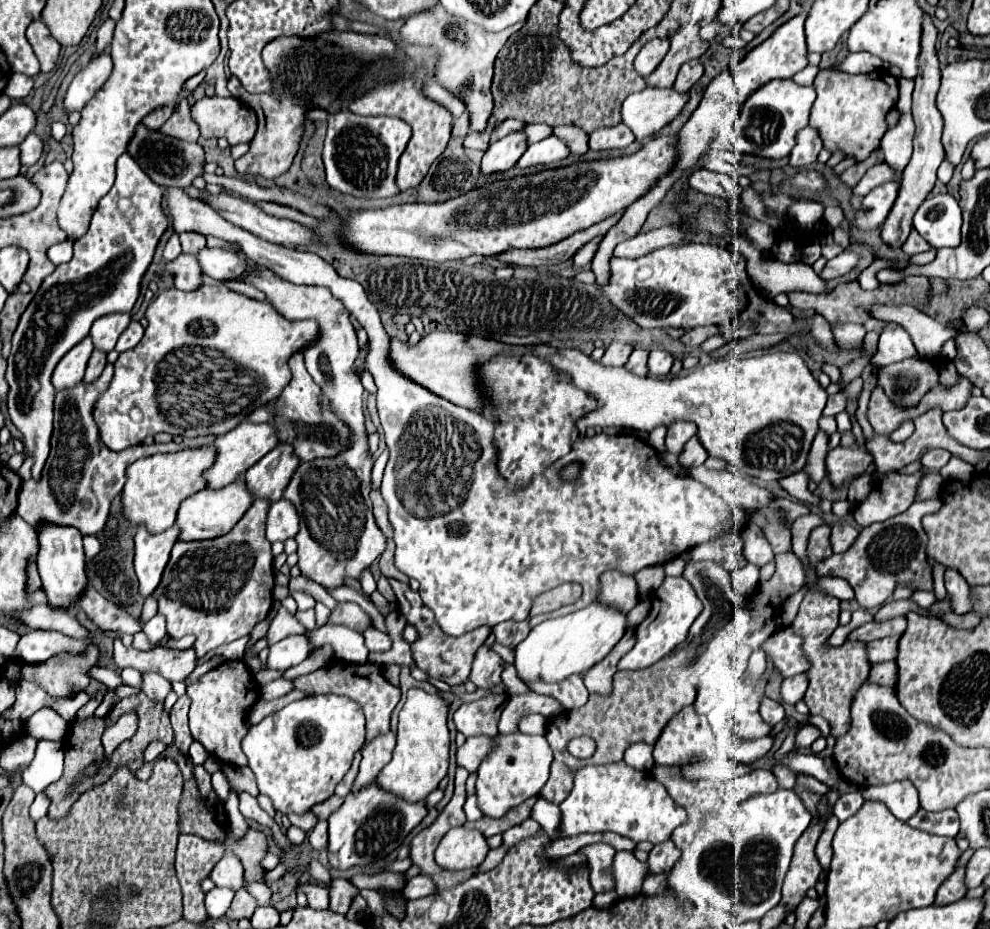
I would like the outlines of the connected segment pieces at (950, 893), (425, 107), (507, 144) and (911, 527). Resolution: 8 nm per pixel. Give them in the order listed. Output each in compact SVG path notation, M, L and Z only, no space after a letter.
M961 855L957 867L955 867L955 873L939 887L937 895L935 895L935 901L933 905L949 905L949 903L955 903L959 899L965 897L965 885L963 885L963 873L965 873L965 863L967 863L967 855Z
M413 75L413 77L399 79L397 83L389 83L389 85L381 83L373 91L365 93L361 99L357 99L349 105L349 109L357 115L377 115L377 107L385 107L385 115L399 117L411 125L412 136L399 159L399 169L397 169L399 191L417 187L423 181L429 167L443 153L443 149L447 147L447 141L451 137L451 113L445 107L423 97L421 81L423 81L423 75Z
M523 131L507 135L505 139L489 145L489 149L481 161L481 173L493 175L493 173L503 173L503 171L515 167L519 157L525 153L525 149L527 149L527 141L525 141Z
M941 499L915 501L905 513L897 517L863 527L855 543L845 553L831 555L829 559L819 563L817 575L835 575L835 577L847 579L855 591L855 599L859 601L863 609L873 609L873 607L883 605L887 597L893 595L895 587L905 585L905 583L911 587L919 587L923 591L933 591L931 565L925 553L929 537L921 525L921 519L929 513L939 511L941 507L943 507Z

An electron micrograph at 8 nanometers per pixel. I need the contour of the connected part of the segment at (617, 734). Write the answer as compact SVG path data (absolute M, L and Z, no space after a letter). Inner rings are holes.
M689 561L685 565L683 577L693 585L697 597L703 601L703 611L693 623L689 639L685 639L685 643L677 647L673 655L667 655L663 663L655 663L653 667L641 671L617 671L609 699L601 695L589 695L589 701L577 713L563 711L549 721L545 737L553 749L553 763L549 781L541 789L541 795L545 795L551 803L559 805L567 797L573 787L571 771L575 771L575 767L623 761L625 749L639 741L653 745L669 717L695 701L695 683L699 675L713 661L715 653L731 643L731 633L735 631L733 619L741 617L745 607L745 599L733 593L731 573L715 561ZM581 735L593 735L593 739L597 739L597 751L589 759L569 757L569 741Z

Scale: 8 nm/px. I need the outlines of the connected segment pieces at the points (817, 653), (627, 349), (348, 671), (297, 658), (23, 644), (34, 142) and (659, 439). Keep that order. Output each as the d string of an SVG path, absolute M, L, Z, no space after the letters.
M808 591L803 599L799 613L793 621L793 631L803 641L803 653L809 659L809 669L805 677L809 679L809 689L805 693L805 703L809 707L809 715L821 715L827 719L831 727L831 737L843 737L851 727L851 703L853 695L859 691L869 679L869 659L867 659L867 643L865 641L845 641L839 647L827 645L831 633L839 627L839 599L821 592Z
M611 343L601 359L603 365L607 367L623 367L631 355L633 347L631 345L625 345L625 343Z
M331 659L325 667L301 675L297 679L291 681L293 689L305 691L305 693L335 693L335 695L347 695L351 699L355 699L367 717L367 741L375 739L377 735L389 733L389 723L391 723L391 713L395 709L395 705L401 699L401 691L399 687L391 685L385 679L385 669L379 663L363 663L363 665L353 665L353 663L345 663L341 659Z
M289 635L283 641L271 645L267 667L285 671L289 667L299 665L303 659L307 659L309 651L311 651L311 643L305 635Z
M29 631L21 637L15 653L11 657L17 657L21 661L45 661L53 653L61 649L71 649L73 653L79 653L81 647L85 647L87 639L71 639L59 631Z
M29 133L27 137L25 137L25 141L19 145L19 151L21 151L21 165L33 165L33 163L37 163L37 159L39 159L39 155L41 155L41 151L43 151L43 141L35 135L35 133Z
M657 427L657 429L653 429L653 431L651 431L651 435L649 435L649 445L653 445L659 453L663 453L663 451L665 451L665 447L663 447L665 433L667 433L667 427Z

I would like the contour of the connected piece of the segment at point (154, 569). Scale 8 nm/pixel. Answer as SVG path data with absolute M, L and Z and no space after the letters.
M145 527L137 529L135 535L135 573L139 579L141 597L149 597L157 583L161 581L161 573L169 561L169 553L173 543L177 541L179 529L171 527L161 535L149 535Z

